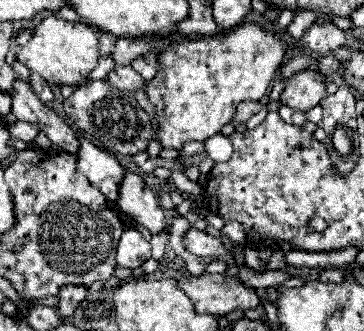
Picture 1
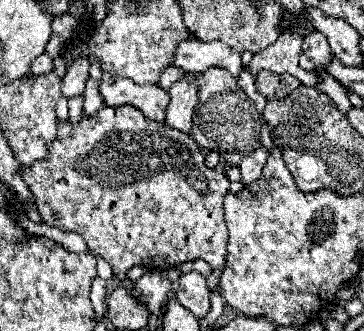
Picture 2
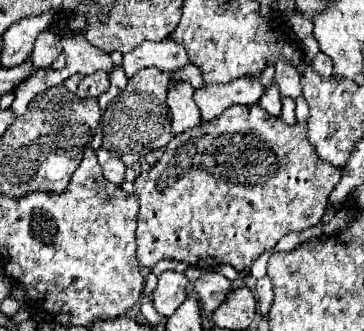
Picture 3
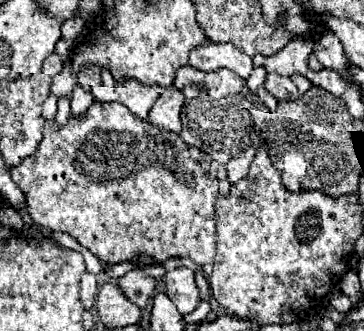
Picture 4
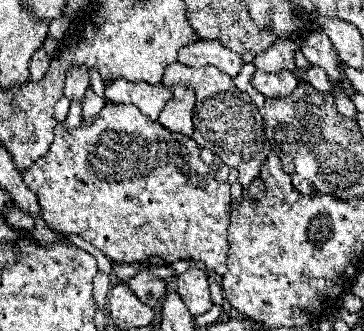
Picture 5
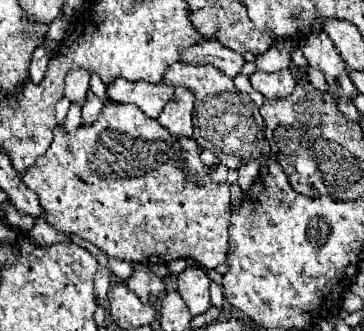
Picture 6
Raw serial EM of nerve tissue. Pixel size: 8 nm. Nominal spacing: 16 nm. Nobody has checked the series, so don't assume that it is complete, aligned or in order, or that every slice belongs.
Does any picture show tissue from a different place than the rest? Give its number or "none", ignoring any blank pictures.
1

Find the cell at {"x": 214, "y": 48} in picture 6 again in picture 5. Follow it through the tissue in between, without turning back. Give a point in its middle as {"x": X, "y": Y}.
{"x": 210, "y": 53}

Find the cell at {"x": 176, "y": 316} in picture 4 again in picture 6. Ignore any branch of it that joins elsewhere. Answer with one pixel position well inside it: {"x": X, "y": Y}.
{"x": 174, "y": 315}

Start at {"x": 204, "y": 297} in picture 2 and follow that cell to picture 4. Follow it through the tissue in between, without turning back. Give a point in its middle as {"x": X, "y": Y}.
{"x": 179, "y": 288}

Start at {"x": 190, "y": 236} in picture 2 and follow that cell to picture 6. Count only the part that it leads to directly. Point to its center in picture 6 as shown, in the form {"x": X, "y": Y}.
{"x": 141, "y": 196}

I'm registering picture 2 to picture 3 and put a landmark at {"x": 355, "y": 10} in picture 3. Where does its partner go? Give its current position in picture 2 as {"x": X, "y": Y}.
{"x": 8, "y": 10}

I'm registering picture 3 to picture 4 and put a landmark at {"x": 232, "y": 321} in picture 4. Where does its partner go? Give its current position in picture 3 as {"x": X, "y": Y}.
{"x": 119, "y": 323}

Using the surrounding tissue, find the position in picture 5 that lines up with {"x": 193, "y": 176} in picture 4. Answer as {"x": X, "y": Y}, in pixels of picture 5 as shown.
{"x": 205, "y": 178}

